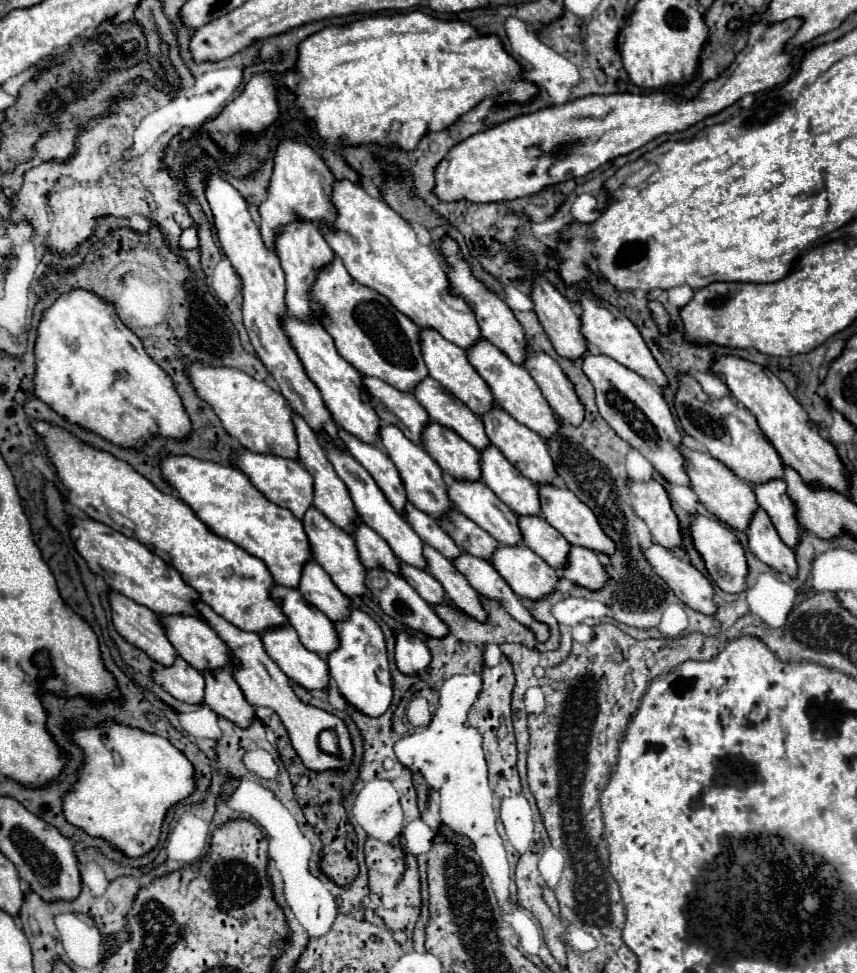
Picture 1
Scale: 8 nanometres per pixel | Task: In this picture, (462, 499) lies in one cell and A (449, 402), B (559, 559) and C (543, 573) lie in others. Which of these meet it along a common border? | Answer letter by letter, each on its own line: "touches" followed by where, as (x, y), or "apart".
A: apart
B: touches (520, 529)
C: touches (511, 544)

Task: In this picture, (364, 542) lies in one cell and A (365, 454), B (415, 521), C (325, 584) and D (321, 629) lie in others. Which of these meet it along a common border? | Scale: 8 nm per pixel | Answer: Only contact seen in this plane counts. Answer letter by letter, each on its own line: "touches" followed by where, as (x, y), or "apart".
A: apart
B: apart
C: apart
D: apart

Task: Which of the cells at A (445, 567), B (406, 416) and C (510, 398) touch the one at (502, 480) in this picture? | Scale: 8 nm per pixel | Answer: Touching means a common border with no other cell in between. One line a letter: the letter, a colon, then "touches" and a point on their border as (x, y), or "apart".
A: apart
B: apart
C: apart

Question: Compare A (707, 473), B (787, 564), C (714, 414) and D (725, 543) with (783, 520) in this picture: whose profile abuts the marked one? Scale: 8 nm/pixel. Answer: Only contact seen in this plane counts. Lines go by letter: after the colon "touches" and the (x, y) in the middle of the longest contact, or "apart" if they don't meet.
A: touches (755, 497)
B: touches (776, 529)
C: touches (768, 481)
D: apart

